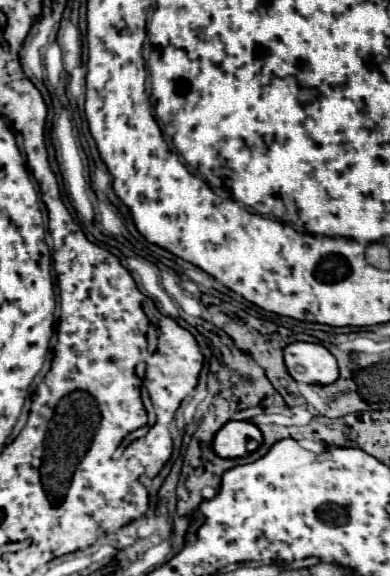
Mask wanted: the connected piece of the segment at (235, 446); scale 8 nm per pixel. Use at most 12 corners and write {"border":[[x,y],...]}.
{"border":[[229,421],[213,439],[223,459],[245,457],[249,443],[261,445],[249,421]]}

